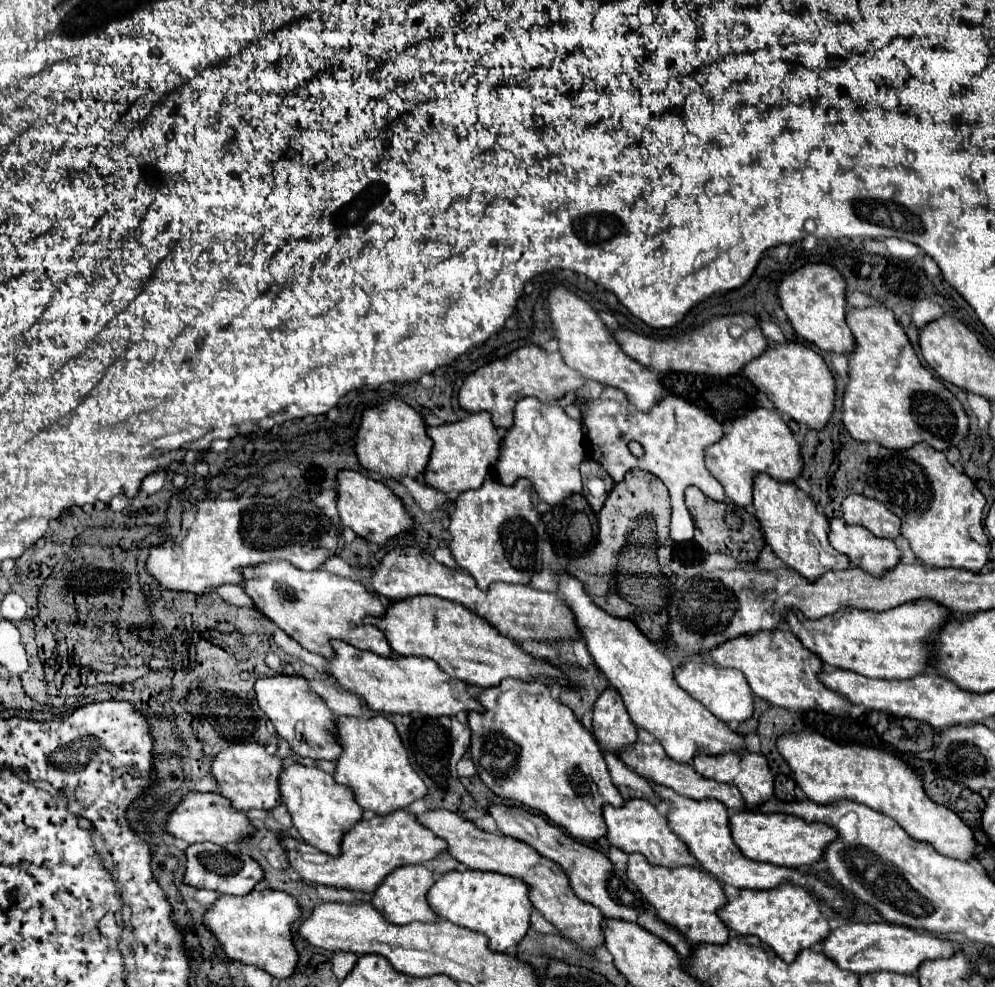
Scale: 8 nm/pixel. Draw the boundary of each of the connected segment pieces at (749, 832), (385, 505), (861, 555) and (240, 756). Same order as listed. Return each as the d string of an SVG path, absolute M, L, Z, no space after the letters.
M742 810L734 816L730 816L730 832L736 842L736 846L746 854L750 860L758 862L770 862L778 866L812 866L822 858L824 846L834 840L836 832L834 828L820 824L820 822L804 822L798 816L790 814L762 814L754 810Z
M340 470L336 474L336 492L336 504L342 524L352 528L364 540L384 544L388 538L412 528L412 518L404 512L400 498L378 480L372 480L354 470Z
M830 518L830 544L846 554L854 566L880 576L900 560L900 550L888 538L878 538L862 526L848 526L842 518Z
M230 744L228 748L220 750L218 756L212 758L212 776L218 782L218 794L226 796L236 810L272 810L280 804L278 794L278 774L282 770L282 758L270 756L264 746L260 744Z

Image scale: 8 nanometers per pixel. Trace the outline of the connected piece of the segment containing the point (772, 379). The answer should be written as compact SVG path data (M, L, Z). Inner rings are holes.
M802 342L770 344L742 368L744 376L762 390L776 408L808 408L808 426L820 430L834 410L834 376L820 354Z

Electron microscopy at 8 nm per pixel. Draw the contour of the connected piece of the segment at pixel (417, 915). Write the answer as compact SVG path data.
M424 864L400 866L390 872L384 882L372 892L372 904L390 924L410 924L410 922L434 922L436 914L426 902L426 892L434 884L434 874Z

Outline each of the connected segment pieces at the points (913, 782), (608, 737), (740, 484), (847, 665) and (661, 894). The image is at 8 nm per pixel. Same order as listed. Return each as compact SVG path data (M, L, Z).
M788 732L776 742L802 792L816 804L832 804L848 798L870 806L896 820L914 840L932 844L940 854L956 860L972 860L978 850L972 830L950 808L936 804L922 788L922 778L902 758L862 744L836 744L816 732Z
M614 688L604 690L594 704L592 734L596 736L596 742L612 754L636 742L636 726Z
M756 406L744 416L734 418L730 432L726 432L718 442L706 448L706 466L712 476L724 486L726 496L734 504L746 508L752 504L752 476L756 472L766 472L780 482L788 482L800 474L802 458L800 446L792 438L790 428L784 424L782 414L778 410Z
M916 600L884 612L844 608L818 620L808 620L800 610L796 612L792 608L786 612L784 622L824 664L862 674L866 678L904 680L922 674L928 668L930 652L924 640L930 640L948 616L948 610L940 604L932 600Z
M630 854L626 874L628 880L638 886L642 896L656 908L658 918L670 928L676 928L686 940L690 940L690 944L724 944L730 938L730 930L716 916L720 904L726 902L722 884L702 868L652 866L642 854Z

